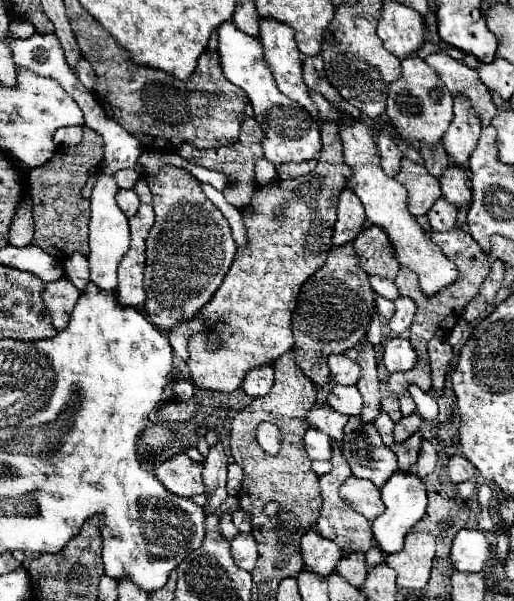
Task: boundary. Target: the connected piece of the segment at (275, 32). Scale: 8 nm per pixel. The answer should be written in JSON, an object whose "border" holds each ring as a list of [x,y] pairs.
{"border":[[[261,18],[259,22],[259,42],[263,46],[263,56],[265,56],[265,64],[269,66],[271,74],[275,76],[277,88],[291,100],[299,102],[311,116],[317,118],[317,106],[311,102],[309,98],[309,88],[303,82],[303,74],[301,74],[301,62],[303,62],[303,54],[299,52],[295,40],[293,40],[293,28],[289,28],[287,24],[281,22],[273,22],[273,18]]]}

